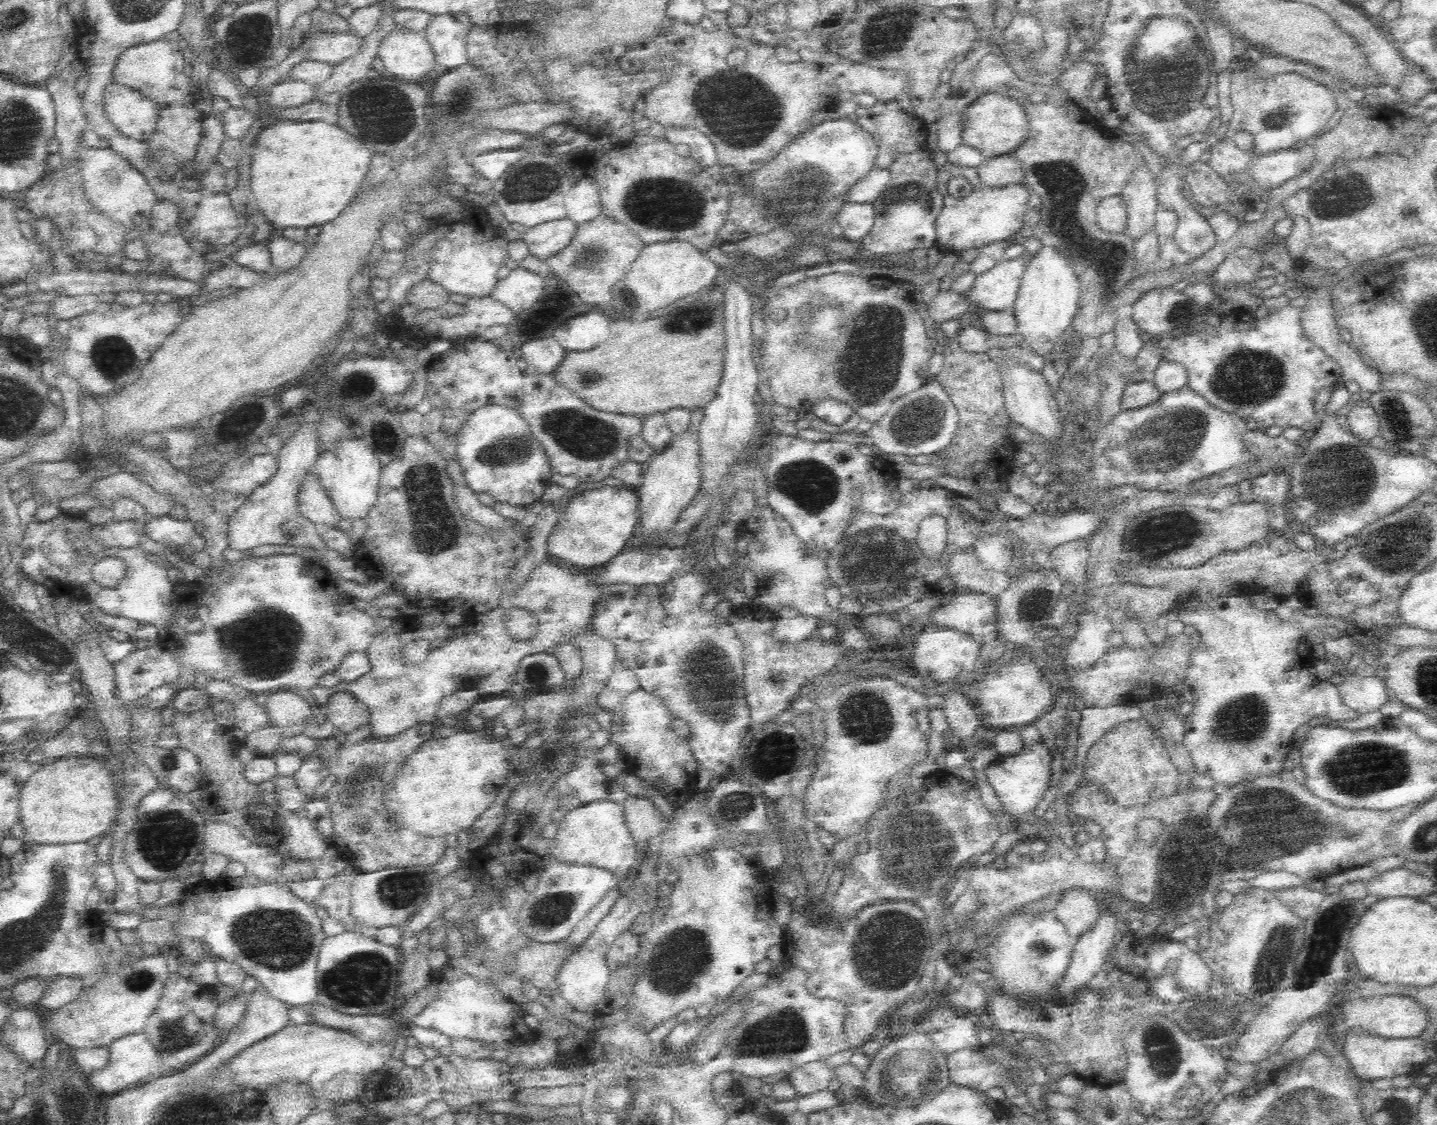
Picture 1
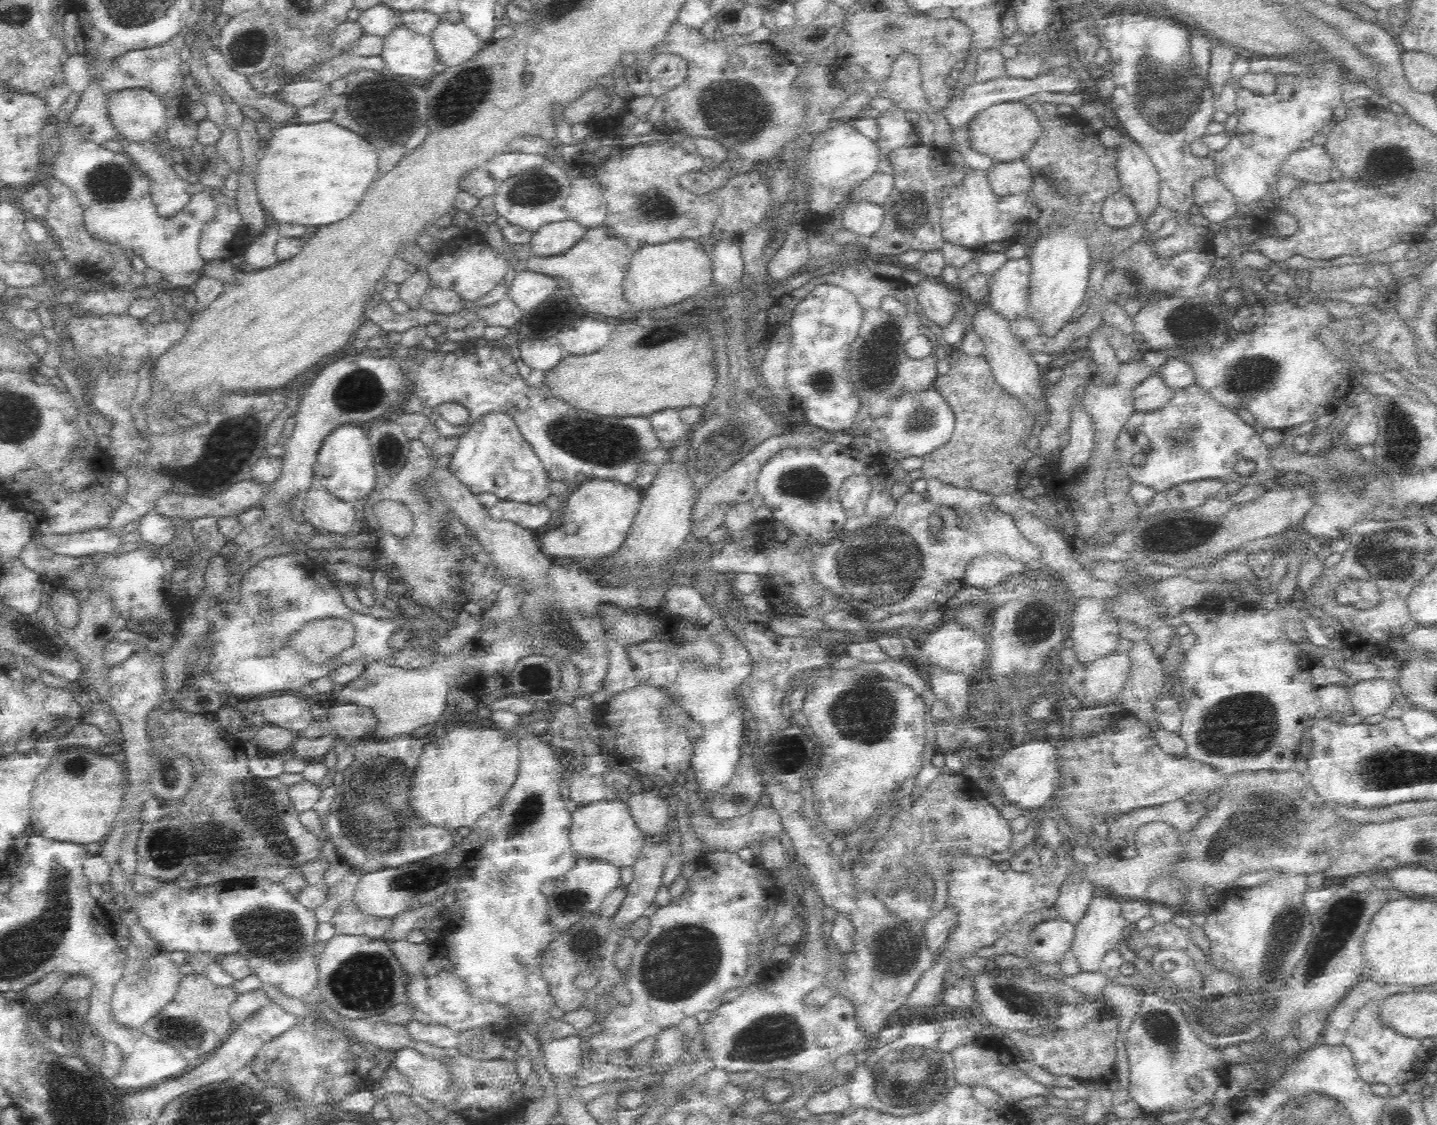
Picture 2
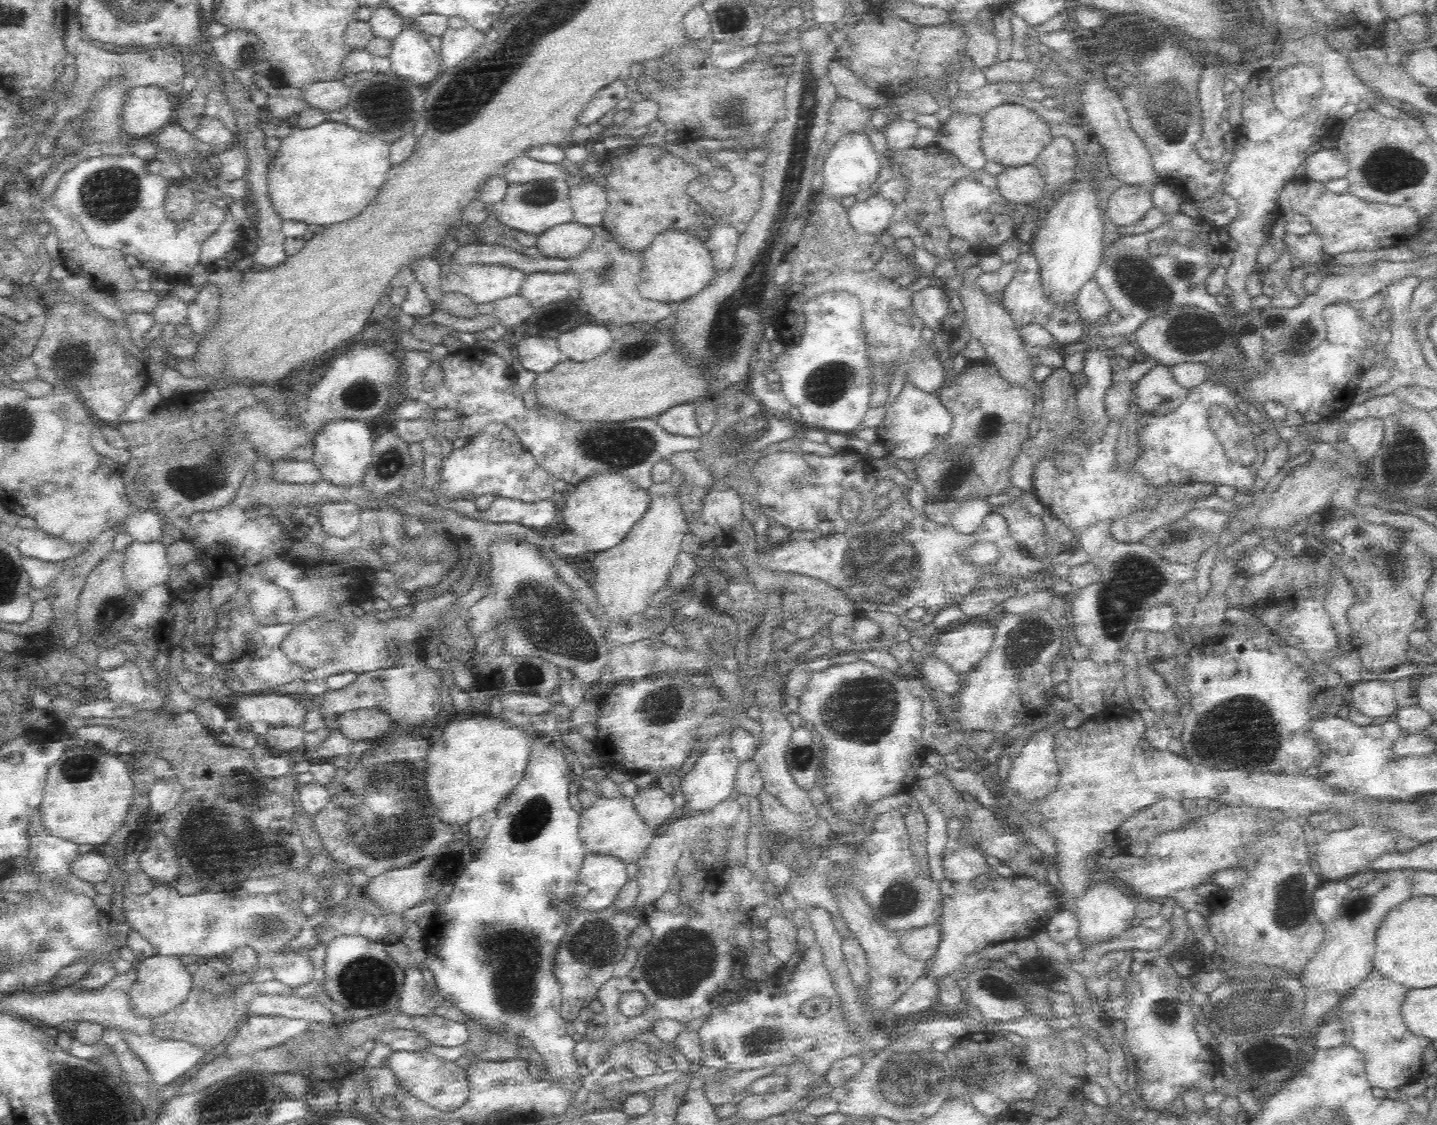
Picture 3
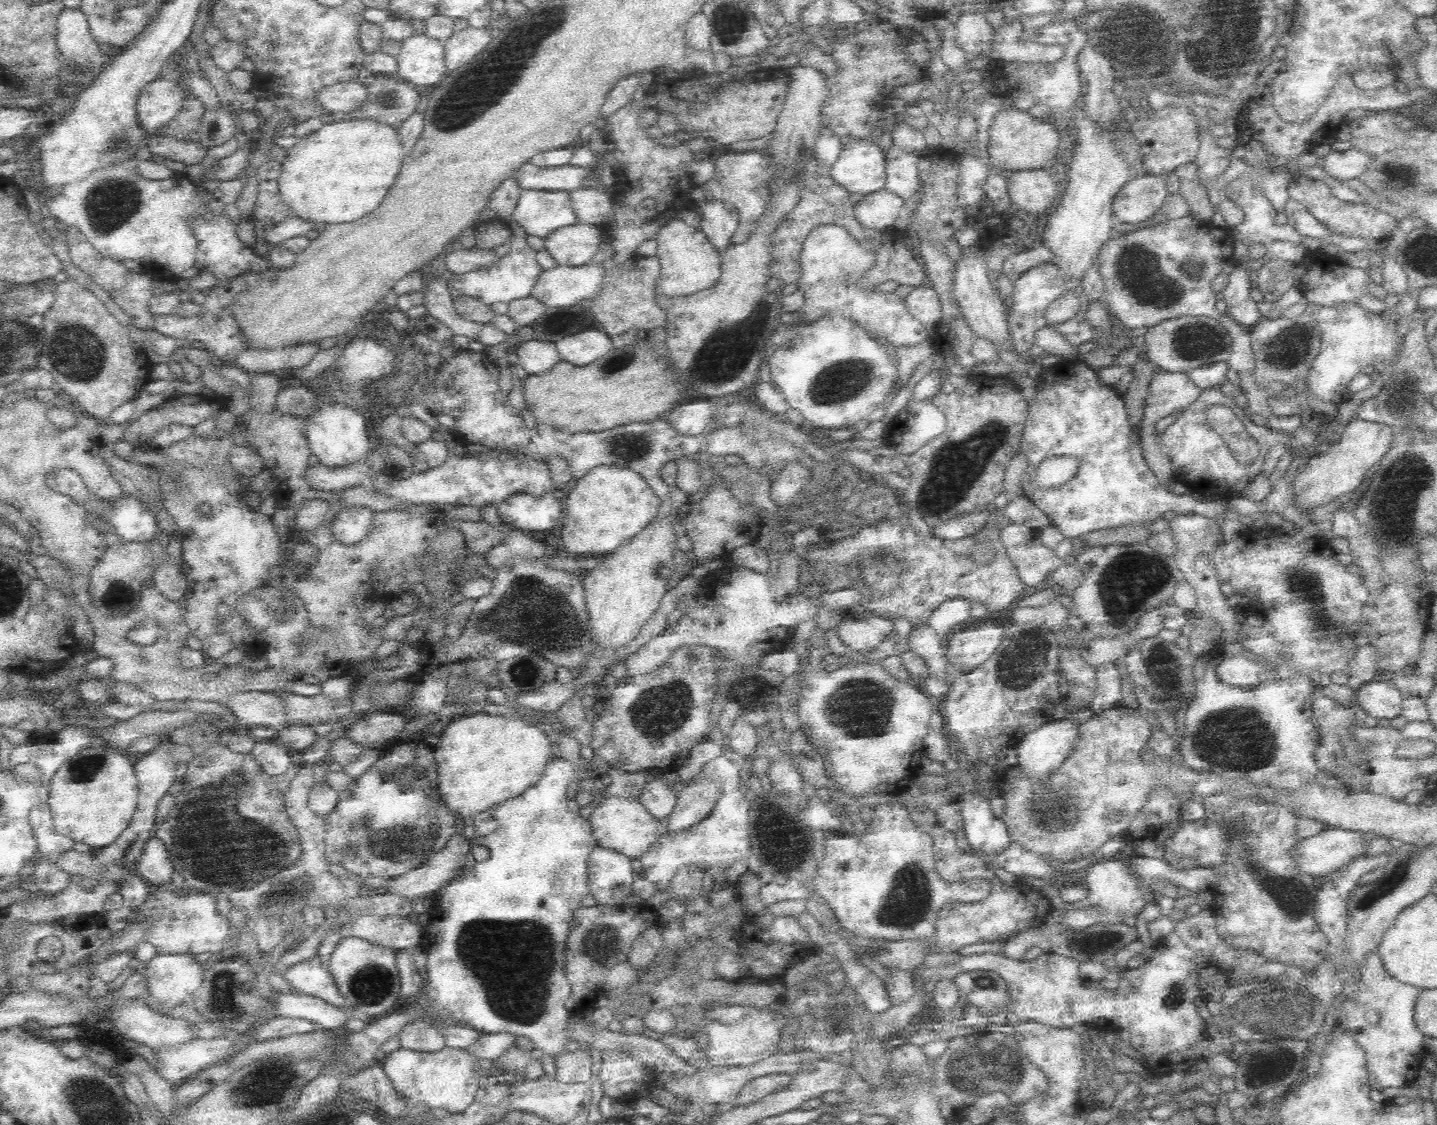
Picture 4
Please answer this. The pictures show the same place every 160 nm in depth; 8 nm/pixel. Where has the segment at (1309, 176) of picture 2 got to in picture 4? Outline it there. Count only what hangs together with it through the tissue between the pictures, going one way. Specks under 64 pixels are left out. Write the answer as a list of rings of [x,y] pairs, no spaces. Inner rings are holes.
[[[1354,147],[1346,152],[1330,151],[1322,157],[1323,168],[1328,175],[1341,181],[1359,178],[1370,164],[1370,155]]]

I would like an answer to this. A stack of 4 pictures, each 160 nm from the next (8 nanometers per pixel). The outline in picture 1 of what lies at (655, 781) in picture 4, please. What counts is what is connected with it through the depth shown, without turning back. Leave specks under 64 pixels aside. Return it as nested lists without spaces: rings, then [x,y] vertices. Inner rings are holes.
[[[628,795],[623,803],[624,820],[636,842],[650,841],[662,832],[663,814],[650,799]]]

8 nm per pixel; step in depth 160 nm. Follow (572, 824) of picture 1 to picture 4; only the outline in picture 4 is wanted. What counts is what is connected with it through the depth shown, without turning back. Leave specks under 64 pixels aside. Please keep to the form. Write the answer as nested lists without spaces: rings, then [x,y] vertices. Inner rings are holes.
[[[601,798],[587,819],[592,837],[601,848],[616,850],[630,859],[640,859],[662,834],[662,823],[644,808],[639,798]]]

